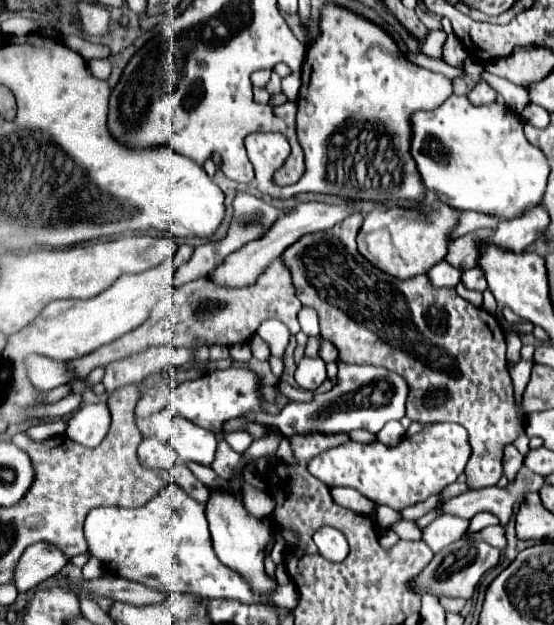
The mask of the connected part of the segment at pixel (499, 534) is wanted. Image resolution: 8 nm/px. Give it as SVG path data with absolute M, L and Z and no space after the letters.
M495 525L495 527L487 527L485 531L477 533L477 535L469 535L469 539L481 539L493 547L499 547L499 549L505 549L507 545L507 539L505 539L505 529L501 525Z

